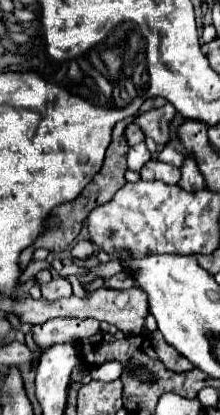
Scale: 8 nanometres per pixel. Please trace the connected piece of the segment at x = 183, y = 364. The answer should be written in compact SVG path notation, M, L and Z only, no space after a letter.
M154 332L154 334L152 334L152 346L154 346L158 358L164 362L164 366L166 366L168 370L172 370L172 372L188 372L188 370L194 368L192 364L188 364L188 360L184 360L184 356L180 356L180 354L164 340L164 336L160 336L160 332Z

